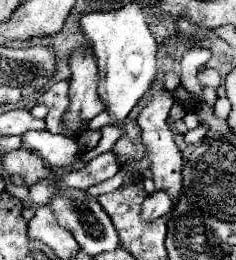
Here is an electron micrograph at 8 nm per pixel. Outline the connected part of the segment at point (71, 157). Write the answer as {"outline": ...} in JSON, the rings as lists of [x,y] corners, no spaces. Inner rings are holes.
{"outline":[[[27,132],[23,136],[23,142],[39,152],[43,160],[47,160],[53,168],[61,168],[65,172],[75,172],[87,166],[87,162],[81,160],[79,146],[73,138],[55,136],[51,132]]]}

